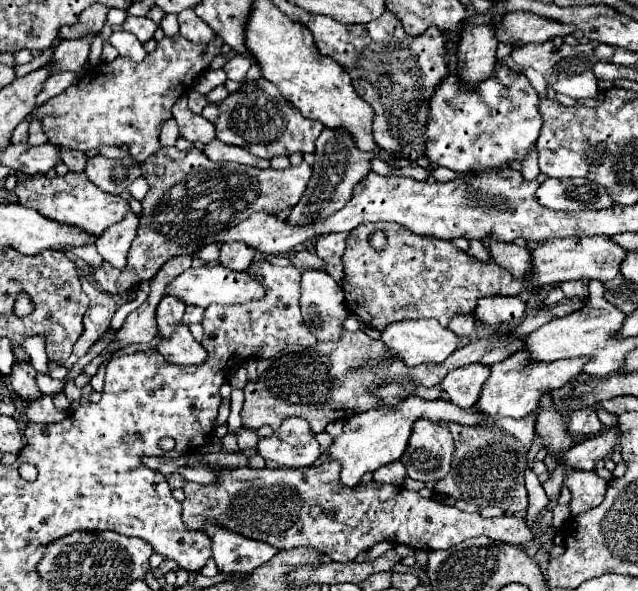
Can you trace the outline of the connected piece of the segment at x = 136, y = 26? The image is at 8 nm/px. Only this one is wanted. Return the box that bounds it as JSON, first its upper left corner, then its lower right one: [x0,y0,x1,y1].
[123,16,157,42]

